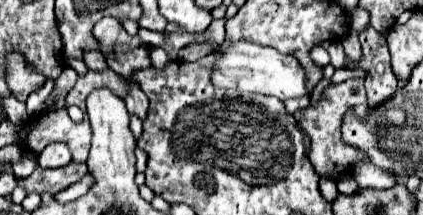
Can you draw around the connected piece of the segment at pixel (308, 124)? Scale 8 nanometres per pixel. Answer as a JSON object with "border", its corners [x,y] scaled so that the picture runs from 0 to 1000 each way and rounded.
{"border":[[[842,358],[842,367],[823,367],[804,395],[780,395],[766,414],[761,433],[761,460],[752,488],[733,488],[714,516],[704,516],[695,544],[704,563],[704,581],[728,619],[733,637],[733,702],[728,702],[728,730],[733,730],[733,758],[742,767],[747,805],[752,814],[766,814],[766,823],[780,823],[780,833],[794,833],[799,814],[823,814],[827,805],[827,767],[837,749],[851,749],[851,740],[865,740],[865,721],[827,674],[818,674],[809,647],[804,647],[804,572],[809,572],[809,544],[813,526],[823,516],[823,498],[842,498],[842,526],[851,544],[865,535],[870,516],[870,470],[865,470],[865,405],[861,405],[861,367],[856,358]]]}

